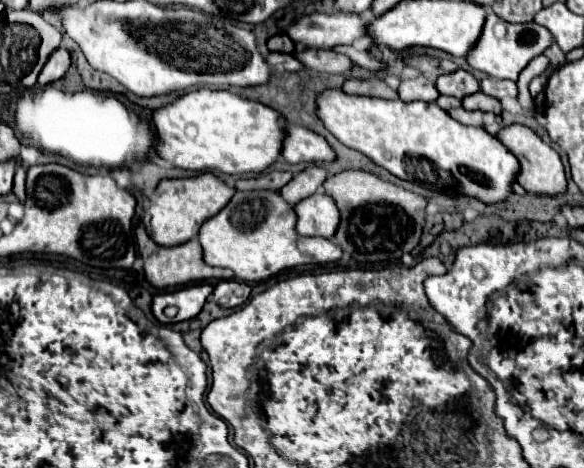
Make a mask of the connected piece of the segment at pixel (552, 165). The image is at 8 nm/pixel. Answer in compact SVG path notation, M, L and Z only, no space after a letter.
M509 125L509 127L499 129L499 133L495 137L517 157L519 173L515 179L525 191L529 191L529 193L559 193L559 191L563 191L563 185L567 185L567 181L565 181L565 171L563 171L559 153L555 149L551 149L547 143L543 143L541 137L537 137L529 127Z

